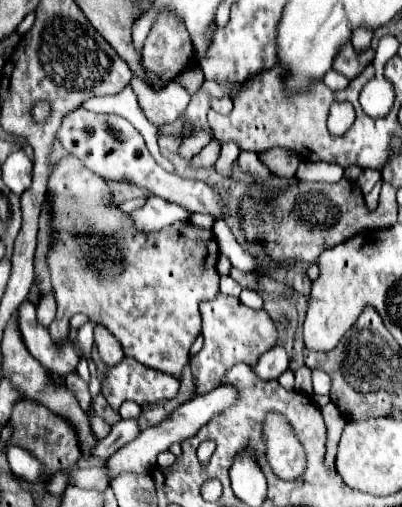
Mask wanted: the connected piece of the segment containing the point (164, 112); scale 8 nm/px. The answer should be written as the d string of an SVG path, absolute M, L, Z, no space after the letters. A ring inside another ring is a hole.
M137 76L131 78L129 84L137 94L143 114L157 126L175 122L191 102L191 94L187 92L187 88L177 82L171 82L169 86L161 88L161 92L153 90L149 84L145 84L145 80Z

